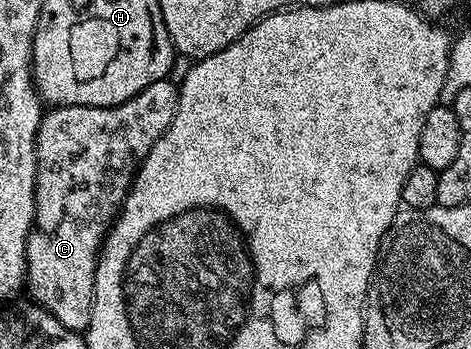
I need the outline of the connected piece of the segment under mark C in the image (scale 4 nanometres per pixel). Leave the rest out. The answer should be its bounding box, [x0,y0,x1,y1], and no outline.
[26,78,180,332]

